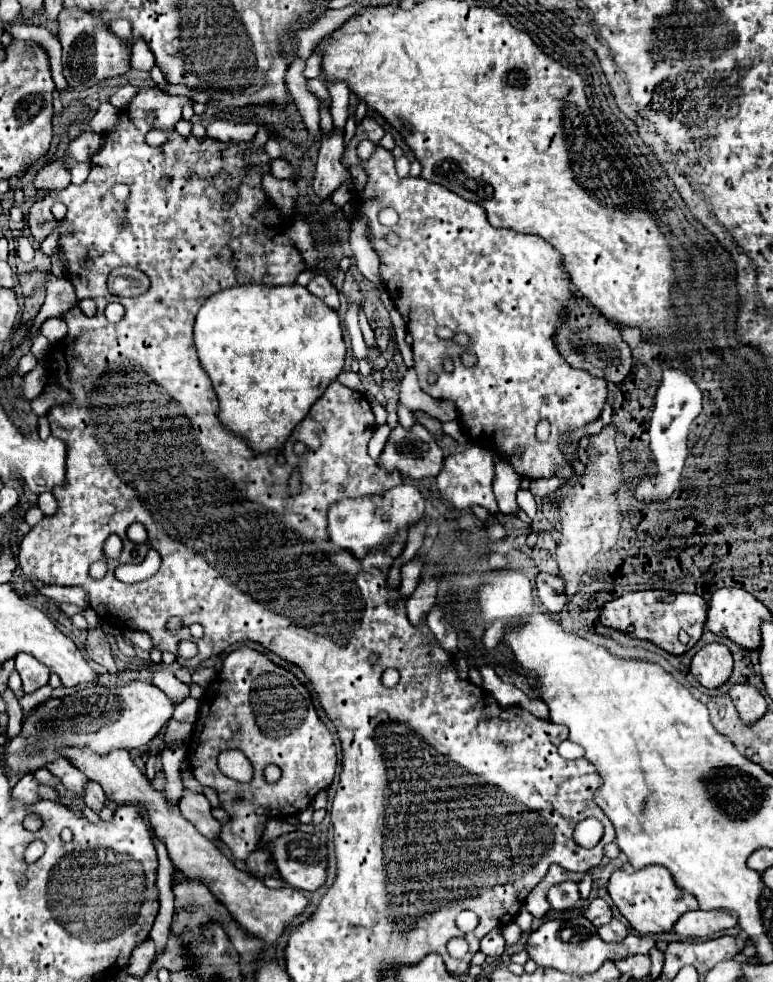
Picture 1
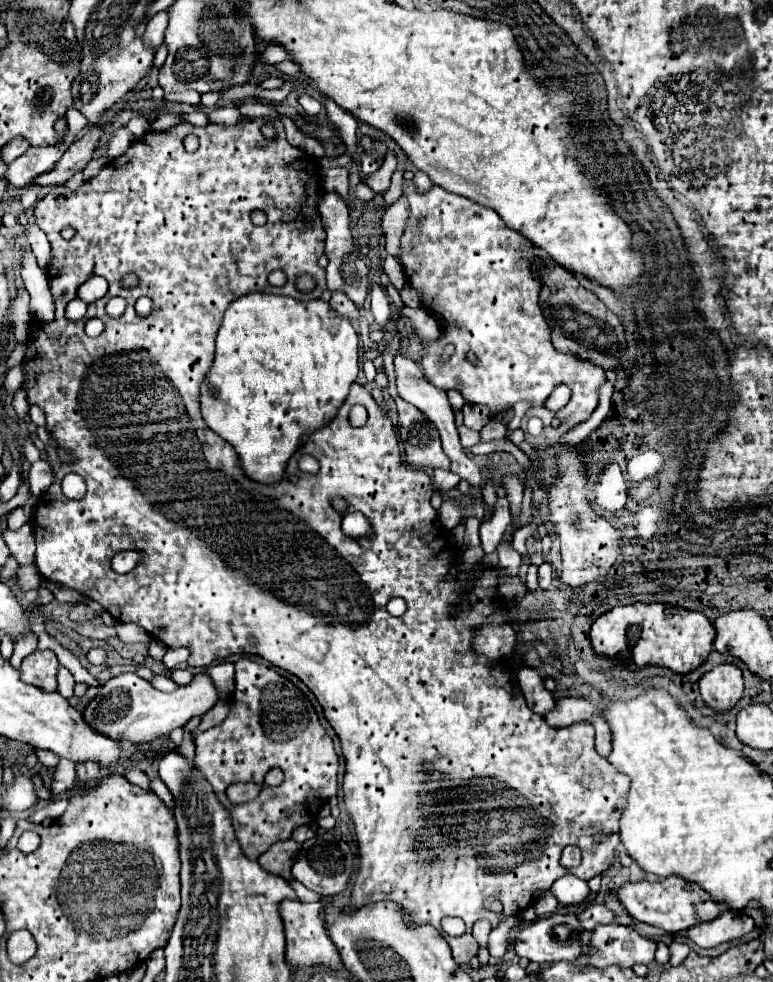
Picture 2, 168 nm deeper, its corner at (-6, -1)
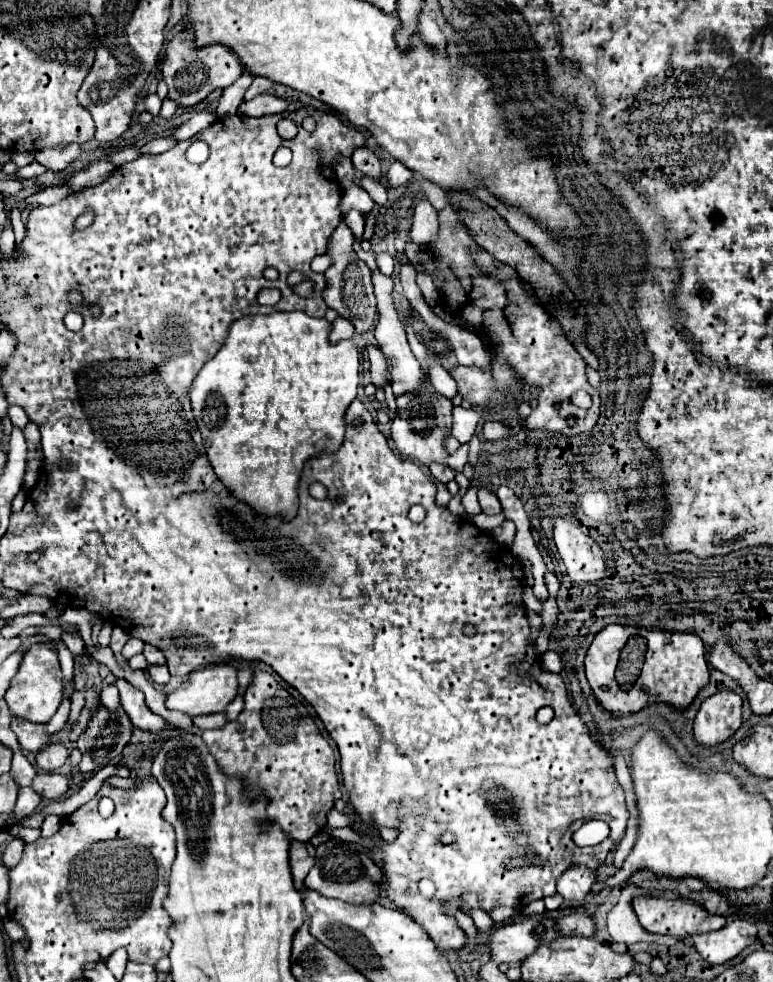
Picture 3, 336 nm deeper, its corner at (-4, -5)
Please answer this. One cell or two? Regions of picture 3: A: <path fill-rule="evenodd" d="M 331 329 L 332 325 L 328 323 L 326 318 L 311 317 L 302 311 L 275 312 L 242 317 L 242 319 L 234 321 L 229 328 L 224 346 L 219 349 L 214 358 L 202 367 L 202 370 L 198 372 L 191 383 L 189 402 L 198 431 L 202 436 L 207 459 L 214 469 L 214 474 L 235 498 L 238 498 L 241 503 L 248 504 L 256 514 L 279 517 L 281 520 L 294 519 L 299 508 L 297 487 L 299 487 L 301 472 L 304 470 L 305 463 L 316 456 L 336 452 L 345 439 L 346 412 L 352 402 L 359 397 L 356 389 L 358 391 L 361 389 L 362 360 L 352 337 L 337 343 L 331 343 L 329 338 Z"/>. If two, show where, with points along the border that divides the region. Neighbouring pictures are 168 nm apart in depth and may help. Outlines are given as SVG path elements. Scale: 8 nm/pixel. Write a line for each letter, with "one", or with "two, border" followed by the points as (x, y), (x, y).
A: one

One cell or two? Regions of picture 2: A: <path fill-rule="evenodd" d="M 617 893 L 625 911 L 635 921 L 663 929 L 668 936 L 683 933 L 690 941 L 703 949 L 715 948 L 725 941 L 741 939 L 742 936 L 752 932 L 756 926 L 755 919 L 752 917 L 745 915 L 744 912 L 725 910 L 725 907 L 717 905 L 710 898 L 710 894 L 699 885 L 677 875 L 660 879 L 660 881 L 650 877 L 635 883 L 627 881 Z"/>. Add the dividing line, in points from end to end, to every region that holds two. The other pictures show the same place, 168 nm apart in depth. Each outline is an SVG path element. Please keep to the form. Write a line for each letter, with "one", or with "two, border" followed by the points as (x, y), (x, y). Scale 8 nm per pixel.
A: two, border (724, 909), (718, 916), (708, 921), (696, 923), (683, 933)

